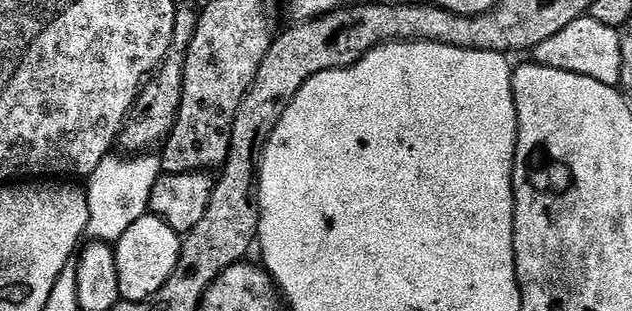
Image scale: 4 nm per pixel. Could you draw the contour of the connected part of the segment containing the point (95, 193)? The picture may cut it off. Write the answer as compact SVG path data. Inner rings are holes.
M109 153L99 164L99 168L95 168L95 172L89 174L87 185L84 187L89 209L86 235L95 242L117 243L123 232L127 232L127 228L135 224L135 220L149 213L151 192L161 179L162 173L161 160L156 153L136 156Z

